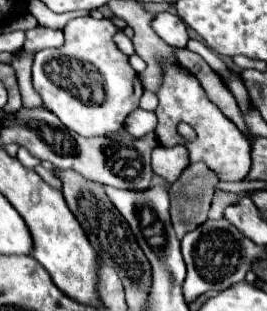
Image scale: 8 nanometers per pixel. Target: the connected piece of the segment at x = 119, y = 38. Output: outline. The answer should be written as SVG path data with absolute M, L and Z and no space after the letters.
M123 31L118 32L114 35L113 40L119 47L119 49L126 54L127 56L131 56L133 53L135 53L132 40L129 39Z

